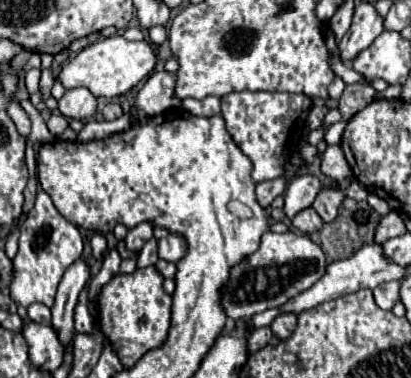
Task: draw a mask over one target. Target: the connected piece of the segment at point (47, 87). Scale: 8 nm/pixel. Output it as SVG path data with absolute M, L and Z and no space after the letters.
M43 69L43 71L41 71L41 81L39 81L39 91L41 91L41 95L43 95L43 101L47 101L47 99L51 97L53 81L55 81L55 77L53 77L51 69Z

